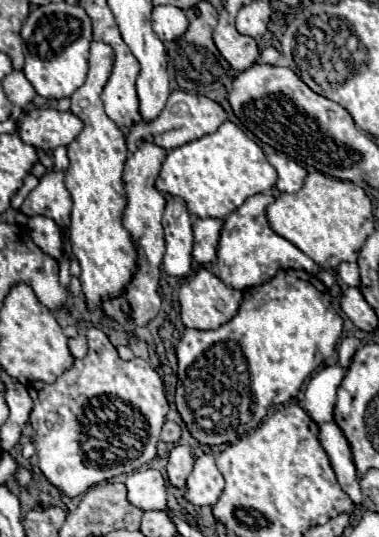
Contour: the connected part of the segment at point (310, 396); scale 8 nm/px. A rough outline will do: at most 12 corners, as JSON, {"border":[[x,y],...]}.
{"border":[[331,365],[311,377],[305,411],[315,423],[333,421],[343,367]]}

